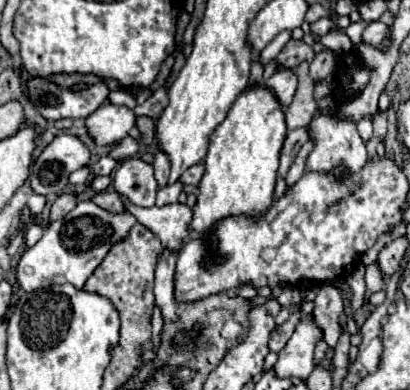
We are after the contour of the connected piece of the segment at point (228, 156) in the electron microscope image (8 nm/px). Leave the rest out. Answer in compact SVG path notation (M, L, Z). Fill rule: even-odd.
M262 86L246 88L234 106L230 108L226 120L212 132L210 136L210 148L204 160L204 176L198 184L198 200L192 208L194 216L190 222L190 230L198 232L200 236L210 236L212 228L230 216L262 216L272 206L274 196L274 184L276 184L276 170L278 170L278 156L282 150L282 142L286 136L286 124L284 124L284 110L274 102L274 94L270 90L262 90Z

